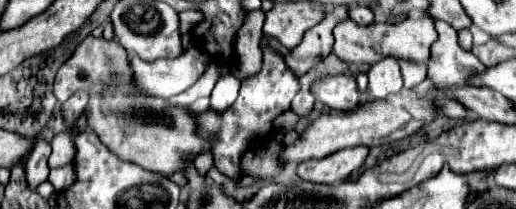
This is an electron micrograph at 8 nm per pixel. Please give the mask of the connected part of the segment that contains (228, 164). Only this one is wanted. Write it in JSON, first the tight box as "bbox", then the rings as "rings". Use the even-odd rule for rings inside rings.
{"bbox":[196,36,300,180],"rings":[[[262,36],[260,40],[260,48],[262,48],[262,70],[254,76],[248,76],[242,80],[242,88],[238,94],[238,100],[224,112],[214,112],[214,110],[206,110],[202,114],[198,114],[196,118],[196,132],[204,138],[212,138],[212,158],[214,158],[214,166],[228,178],[232,180],[242,180],[242,154],[250,144],[250,138],[268,138],[274,130],[272,122],[278,114],[290,110],[292,98],[296,96],[296,92],[300,90],[298,84],[298,76],[286,66],[284,56],[278,54],[268,40]]]}

